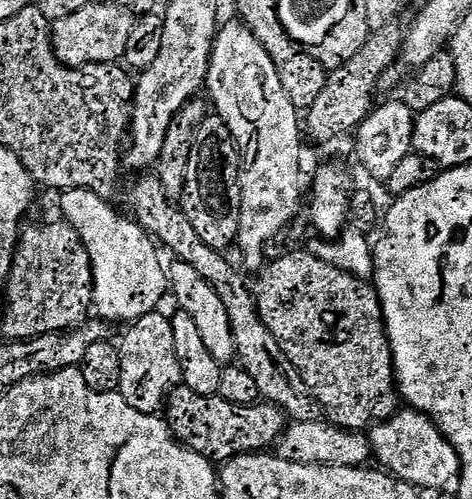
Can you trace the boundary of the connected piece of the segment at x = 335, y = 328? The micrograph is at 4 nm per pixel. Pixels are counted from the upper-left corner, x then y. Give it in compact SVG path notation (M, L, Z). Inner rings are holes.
M292 250L272 263L269 261L259 271L256 286L254 282L256 311L266 328L270 328L274 340L278 340L282 352L286 352L290 364L298 368L306 388L319 400L321 407L325 411L332 410L331 417L344 429L367 431L373 425L372 413L376 405L394 390L392 345L388 339L388 327L384 324L380 296L371 281L347 274L304 250Z

